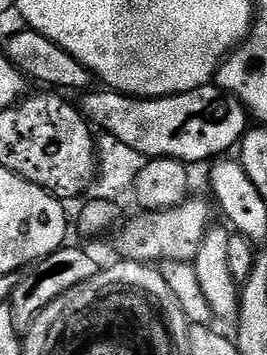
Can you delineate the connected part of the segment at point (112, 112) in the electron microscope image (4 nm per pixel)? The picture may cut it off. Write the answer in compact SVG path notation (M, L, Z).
M209 82L201 88L195 88L189 92L179 92L173 96L154 96L141 98L139 96L126 96L122 92L111 90L89 91L82 103L82 111L89 123L95 126L101 133L113 136L120 142L124 142L131 149L136 150L147 158L158 160L179 160L185 166L200 164L203 160L215 161L237 147L244 139L245 132L250 128L250 117L244 109L243 102L237 96L231 96L217 88L215 83Z

